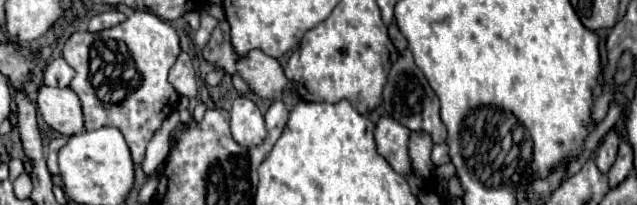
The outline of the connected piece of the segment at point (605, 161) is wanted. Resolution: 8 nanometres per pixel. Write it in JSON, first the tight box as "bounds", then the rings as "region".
{"bounds":[594,131,620,173],"region":[[[614,131],[608,133],[608,135],[602,139],[602,143],[600,143],[600,147],[598,147],[598,153],[596,153],[596,157],[594,157],[594,161],[596,161],[598,169],[600,169],[600,173],[608,173],[608,169],[612,167],[612,163],[614,163],[614,159],[616,159],[616,153],[618,153],[618,143],[620,143],[620,137],[618,137]]]}

